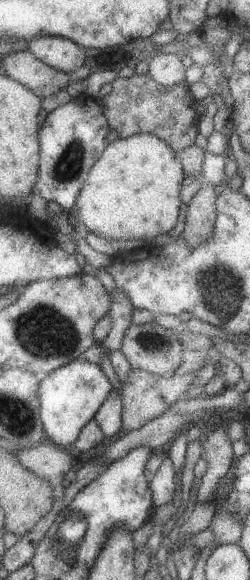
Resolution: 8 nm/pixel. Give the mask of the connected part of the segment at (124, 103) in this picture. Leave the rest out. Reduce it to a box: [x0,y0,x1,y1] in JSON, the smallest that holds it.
[99,75,198,152]

